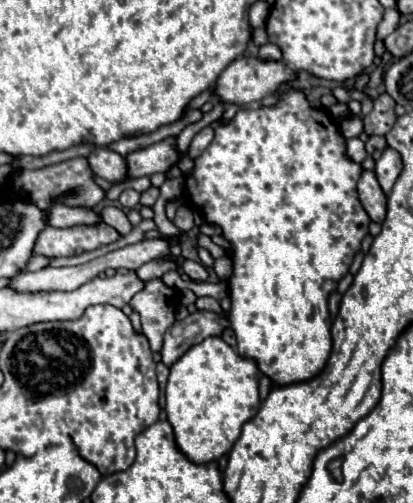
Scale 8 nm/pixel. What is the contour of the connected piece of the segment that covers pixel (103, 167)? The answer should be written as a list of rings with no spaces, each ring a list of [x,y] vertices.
[[[98,148],[88,156],[88,164],[92,172],[108,182],[120,182],[124,176],[124,158],[108,148]]]

